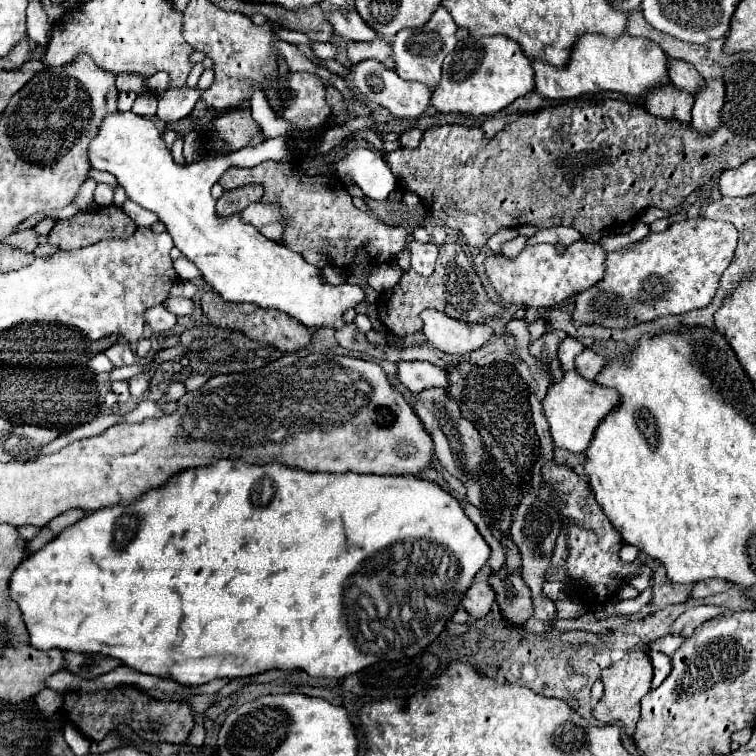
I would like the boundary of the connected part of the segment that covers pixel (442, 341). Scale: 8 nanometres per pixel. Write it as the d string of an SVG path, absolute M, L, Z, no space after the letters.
M427 309L427 313L423 313L423 333L433 347L449 355L477 351L495 335L495 331L485 323L467 325L433 309Z

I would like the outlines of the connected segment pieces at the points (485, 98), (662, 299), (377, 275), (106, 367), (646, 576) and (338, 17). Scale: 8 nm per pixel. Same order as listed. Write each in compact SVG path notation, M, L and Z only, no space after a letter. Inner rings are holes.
M469 37L445 57L443 81L433 91L431 105L439 113L465 113L465 115L495 115L503 111L517 97L533 91L533 65L515 41L509 37Z
M701 217L673 223L663 233L649 233L621 251L607 253L603 281L575 295L571 319L575 325L625 329L665 315L703 309L715 297L721 273L733 261L735 247L737 229L731 223Z
M383 263L383 265L375 265L373 271L369 273L369 285L375 291L385 291L397 285L397 281L401 279L403 269L397 263Z
M98 353L91 361L89 362L89 367L91 371L95 374L99 373L109 373L114 365L103 353Z
M645 567L643 571L639 571L639 575L635 575L635 577L631 579L631 585L633 585L639 593L643 593L643 591L649 587L649 579L651 579L651 569Z
M327 9L325 19L331 23L333 35L347 37L351 41L371 41L377 37L377 33L371 27L367 27L367 23L359 17L357 11L343 13L337 9Z

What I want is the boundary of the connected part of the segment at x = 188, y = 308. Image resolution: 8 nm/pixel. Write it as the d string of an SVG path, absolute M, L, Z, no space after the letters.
M169 297L163 305L167 307L167 311L171 311L177 317L179 315L191 315L193 309L195 309L193 301L191 299L185 299L185 297Z

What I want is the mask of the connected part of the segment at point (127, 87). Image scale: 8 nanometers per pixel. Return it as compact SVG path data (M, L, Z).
M137 74L118 75L115 84L119 92L127 92L133 90L138 95L140 95L147 90L147 80Z

